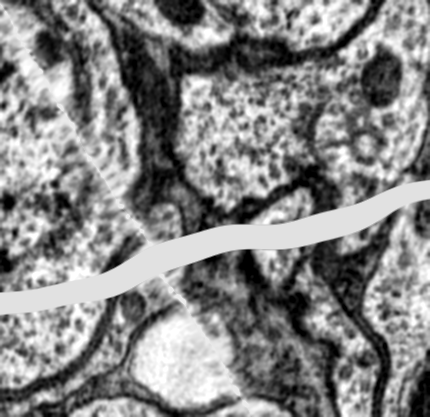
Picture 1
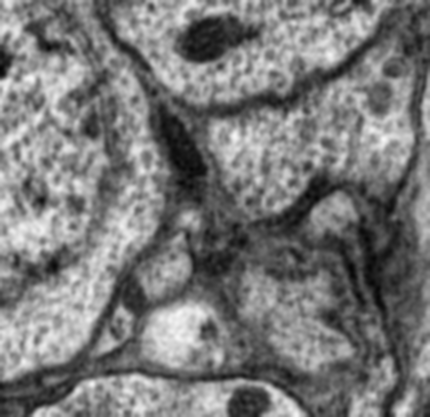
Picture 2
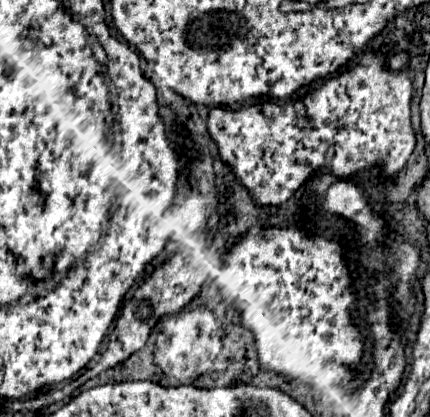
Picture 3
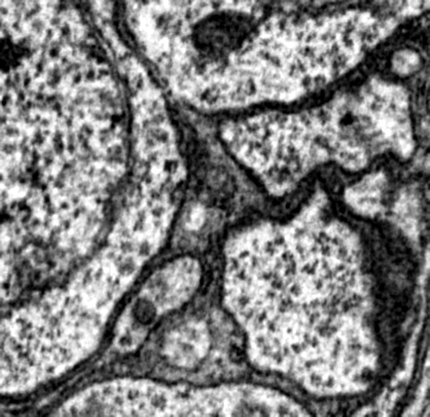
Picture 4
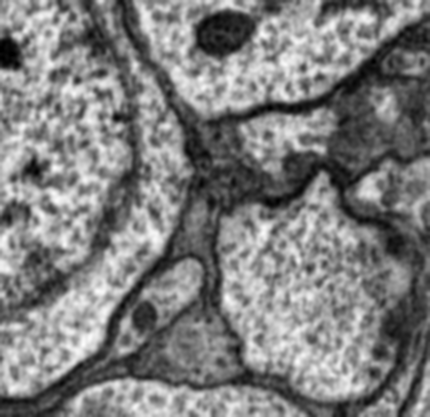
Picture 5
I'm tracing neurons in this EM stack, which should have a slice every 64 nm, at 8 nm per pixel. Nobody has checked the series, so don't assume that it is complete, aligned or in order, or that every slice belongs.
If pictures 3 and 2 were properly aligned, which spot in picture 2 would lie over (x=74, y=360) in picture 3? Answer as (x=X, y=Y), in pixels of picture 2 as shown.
(x=72, y=351)

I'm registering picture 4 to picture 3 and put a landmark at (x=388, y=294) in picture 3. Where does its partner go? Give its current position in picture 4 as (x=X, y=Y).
(x=392, y=299)

